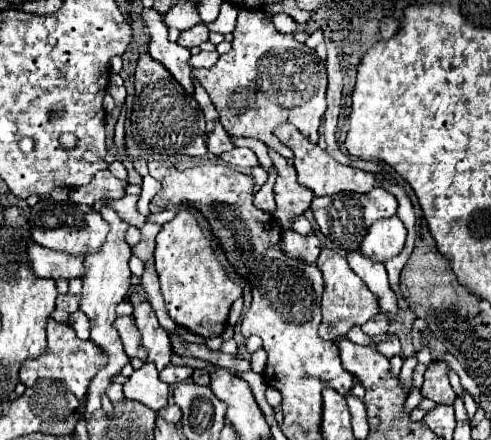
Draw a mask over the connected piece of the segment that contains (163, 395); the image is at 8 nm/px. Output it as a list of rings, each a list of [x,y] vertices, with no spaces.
[[[145,363],[141,369],[137,369],[123,385],[123,391],[127,399],[139,401],[153,411],[163,409],[169,397],[169,385],[159,379],[159,373],[153,363]]]

